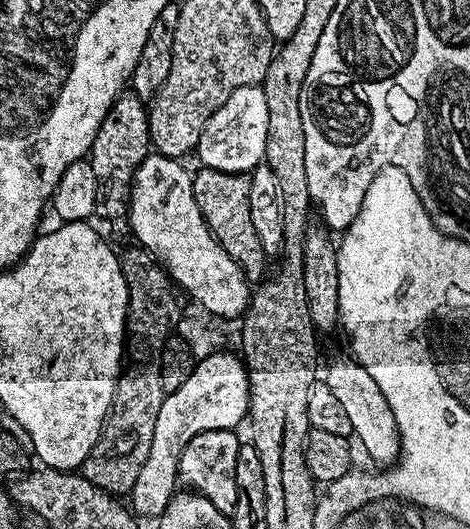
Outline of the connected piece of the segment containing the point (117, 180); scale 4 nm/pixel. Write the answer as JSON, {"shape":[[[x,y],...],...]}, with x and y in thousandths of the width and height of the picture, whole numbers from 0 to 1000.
{"shape":[[[281,174],[260,176],[240,191],[232,217],[211,242],[185,304],[202,318],[206,335],[206,384],[198,395],[194,423],[221,457],[251,461],[279,442],[274,425],[274,369],[283,335],[300,316],[300,304],[321,287],[317,212],[311,195]]]}

